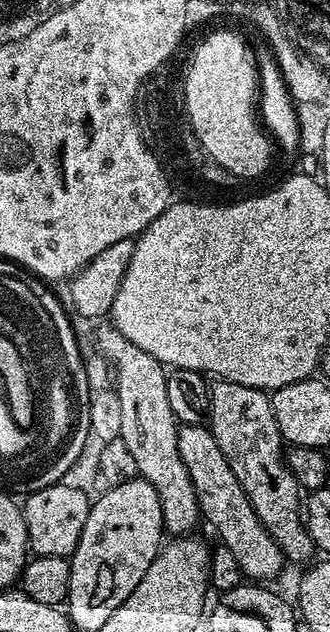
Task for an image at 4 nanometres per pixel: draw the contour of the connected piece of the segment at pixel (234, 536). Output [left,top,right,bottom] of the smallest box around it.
[178,425,284,584]

